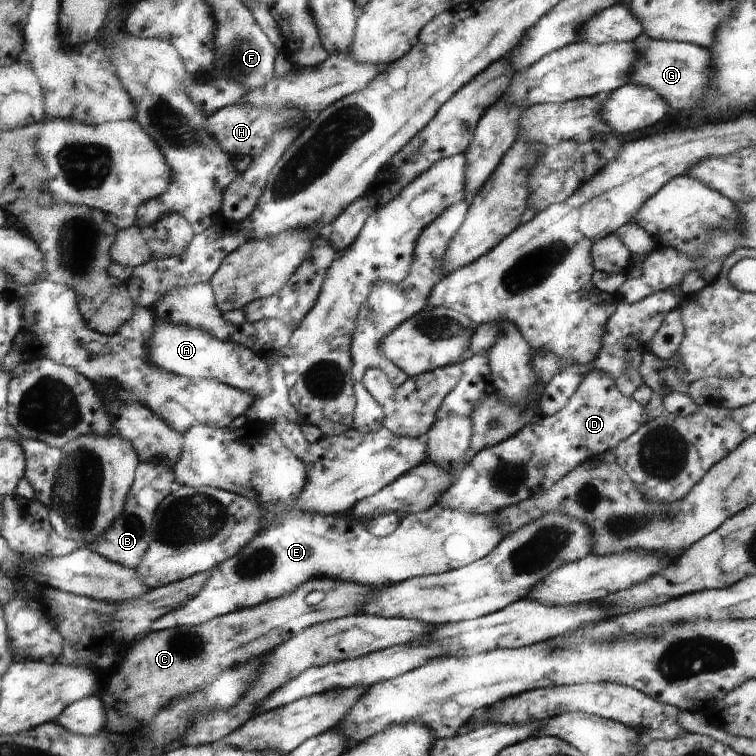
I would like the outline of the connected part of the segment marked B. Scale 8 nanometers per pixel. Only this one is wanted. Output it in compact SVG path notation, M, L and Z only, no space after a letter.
M140 462L136 468L134 484L128 490L128 502L124 502L123 512L116 517L116 522L112 522L110 528L104 530L102 538L98 538L89 548L112 562L137 569L142 558L148 554L148 546L154 540L154 510L158 510L160 502L177 487L175 471L172 468L173 466L162 462Z

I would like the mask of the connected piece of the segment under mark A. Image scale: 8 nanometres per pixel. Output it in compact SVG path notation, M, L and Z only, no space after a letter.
M156 318L156 334L152 334L152 364L166 370L168 374L186 378L214 379L228 386L236 386L240 390L252 390L252 394L256 396L264 396L268 392L268 358L260 360L250 348L214 340L214 336L200 332L200 328L176 324L164 318L162 324L160 318Z

